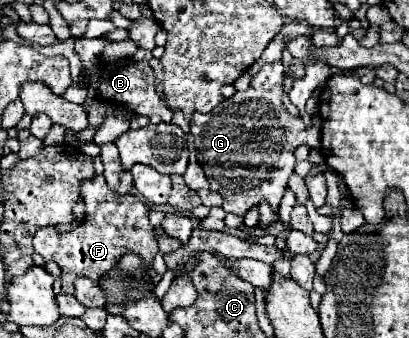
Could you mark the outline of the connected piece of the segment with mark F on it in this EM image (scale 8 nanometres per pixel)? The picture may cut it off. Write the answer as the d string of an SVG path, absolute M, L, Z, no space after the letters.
M93 176L91 180L85 180L81 184L79 196L85 202L85 218L81 224L77 224L68 232L59 231L53 226L42 227L33 237L34 251L41 254L45 262L53 260L61 266L61 292L73 296L77 276L95 282L109 276L109 272L119 264L119 260L131 252L143 260L143 264L147 266L147 278L157 284L159 276L153 270L153 258L157 256L159 248L153 236L155 230L147 218L149 208L135 196L115 196L115 192L107 188L103 176Z

